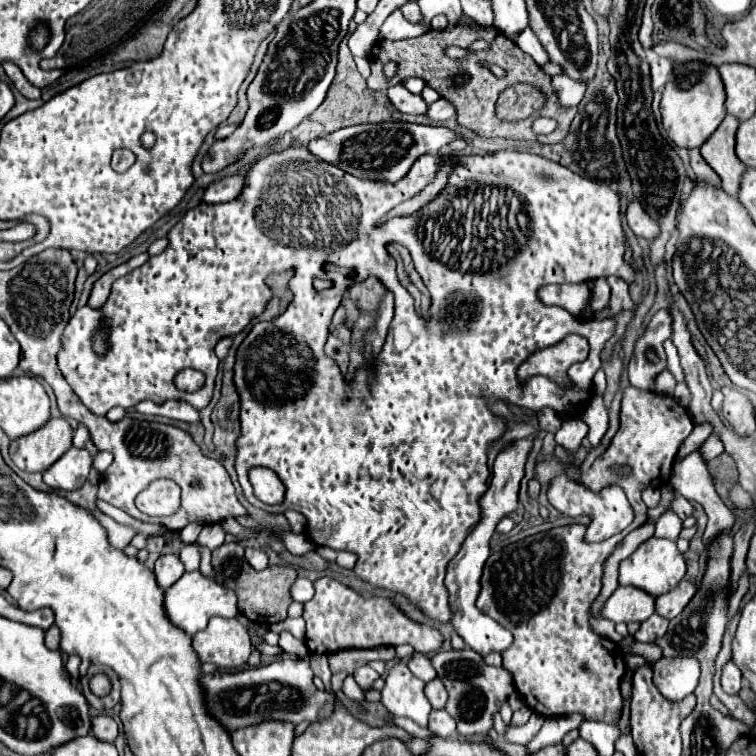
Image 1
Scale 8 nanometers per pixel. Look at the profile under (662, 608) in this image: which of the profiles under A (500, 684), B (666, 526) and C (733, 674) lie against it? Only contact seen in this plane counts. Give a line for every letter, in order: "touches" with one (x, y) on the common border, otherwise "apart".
A: apart
B: apart
C: apart

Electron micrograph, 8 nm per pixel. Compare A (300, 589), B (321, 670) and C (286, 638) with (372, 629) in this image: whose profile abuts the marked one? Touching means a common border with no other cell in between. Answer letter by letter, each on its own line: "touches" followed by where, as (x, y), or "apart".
A: touches (313, 594)
B: touches (319, 653)
C: touches (306, 646)

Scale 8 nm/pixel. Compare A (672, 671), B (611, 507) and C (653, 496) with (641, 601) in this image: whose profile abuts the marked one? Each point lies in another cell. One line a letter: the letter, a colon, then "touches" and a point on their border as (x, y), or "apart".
A: apart
B: apart
C: apart

